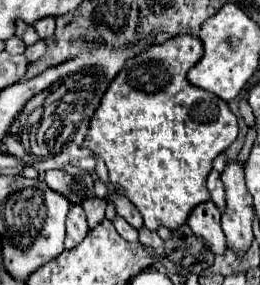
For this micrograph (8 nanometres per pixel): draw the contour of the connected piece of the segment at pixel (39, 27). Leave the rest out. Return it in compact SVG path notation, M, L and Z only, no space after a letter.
M43 18L43 20L39 20L33 26L35 26L35 30L37 30L37 34L41 38L49 38L55 32L55 18Z

